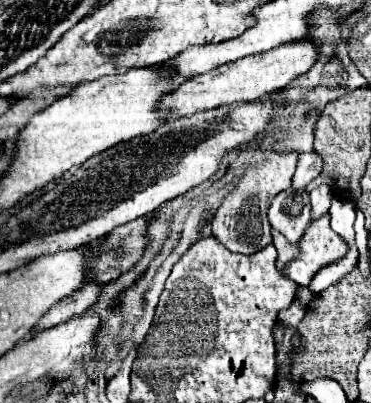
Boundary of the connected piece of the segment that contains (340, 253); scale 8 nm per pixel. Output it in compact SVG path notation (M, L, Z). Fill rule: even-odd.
M328 215L308 225L298 247L300 257L292 259L284 269L286 277L298 285L310 285L322 267L342 259L348 253L348 243L332 231Z

